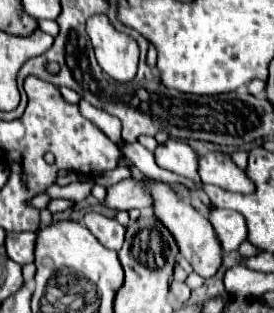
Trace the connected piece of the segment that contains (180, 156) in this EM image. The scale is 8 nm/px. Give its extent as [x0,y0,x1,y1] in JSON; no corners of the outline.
[154,137,211,207]

